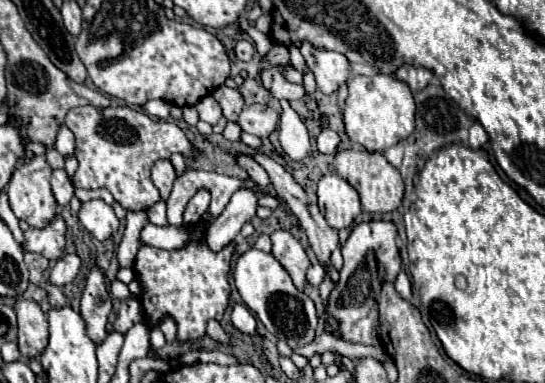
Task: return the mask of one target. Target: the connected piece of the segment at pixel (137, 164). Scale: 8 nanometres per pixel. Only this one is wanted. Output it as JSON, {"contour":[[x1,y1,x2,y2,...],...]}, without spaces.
{"contour":[[75,107,67,113,65,125,75,135,75,157,79,169,73,187,107,189,127,211,147,211,157,203,157,187,151,181,151,167,159,159,181,153,187,159,199,155,187,135,171,121,155,121,131,107]]}

